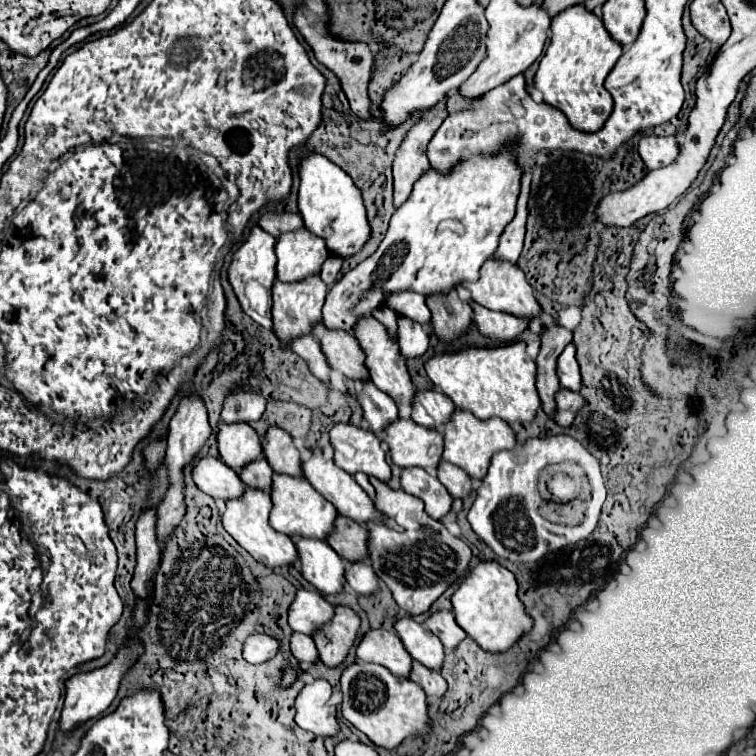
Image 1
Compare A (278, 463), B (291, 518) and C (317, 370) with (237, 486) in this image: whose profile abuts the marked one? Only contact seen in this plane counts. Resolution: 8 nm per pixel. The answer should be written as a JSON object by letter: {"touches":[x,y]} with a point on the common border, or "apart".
{"A":"apart","B":"apart","C":"apart"}

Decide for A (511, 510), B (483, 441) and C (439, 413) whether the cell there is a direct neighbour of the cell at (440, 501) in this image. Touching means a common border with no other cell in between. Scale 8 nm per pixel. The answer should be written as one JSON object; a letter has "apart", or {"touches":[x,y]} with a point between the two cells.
{"A":"apart","B":"apart","C":"apart"}

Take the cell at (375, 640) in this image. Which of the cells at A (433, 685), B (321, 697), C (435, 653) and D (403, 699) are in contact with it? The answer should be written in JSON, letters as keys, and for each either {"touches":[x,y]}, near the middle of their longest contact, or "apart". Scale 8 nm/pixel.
{"A":{"touches":[410,668]},"B":"apart","C":{"touches":[405,647]},"D":{"touches":[383,666]}}

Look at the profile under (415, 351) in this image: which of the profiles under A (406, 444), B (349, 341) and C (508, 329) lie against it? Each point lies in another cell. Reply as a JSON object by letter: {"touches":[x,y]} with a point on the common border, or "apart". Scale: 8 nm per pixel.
{"A":"apart","B":"apart","C":"apart"}

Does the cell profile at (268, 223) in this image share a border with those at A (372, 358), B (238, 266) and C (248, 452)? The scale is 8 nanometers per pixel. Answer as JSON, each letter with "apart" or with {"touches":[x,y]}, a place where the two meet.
{"A":"apart","B":{"touches":[266,232]},"C":"apart"}

